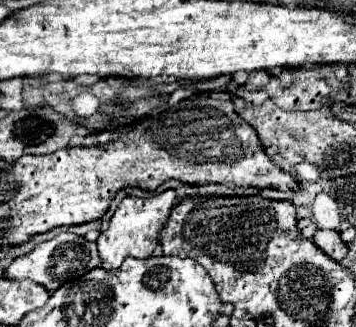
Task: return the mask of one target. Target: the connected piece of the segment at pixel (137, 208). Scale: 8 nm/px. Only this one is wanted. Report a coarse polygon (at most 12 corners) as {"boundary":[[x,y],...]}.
{"boundary":[[176,191],[124,197],[96,245],[104,269],[146,259]]}

